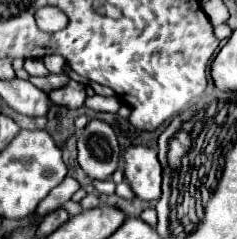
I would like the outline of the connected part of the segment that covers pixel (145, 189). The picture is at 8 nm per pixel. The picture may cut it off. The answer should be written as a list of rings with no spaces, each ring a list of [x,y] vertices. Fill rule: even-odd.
[[[141,145],[129,147],[125,151],[125,179],[139,199],[157,201],[161,197],[161,165],[157,151]]]

